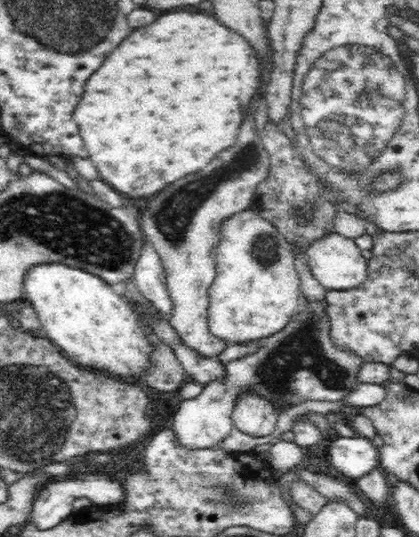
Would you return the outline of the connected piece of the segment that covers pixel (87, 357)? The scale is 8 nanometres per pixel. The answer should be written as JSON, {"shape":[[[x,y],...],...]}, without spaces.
{"shape":[[[38,263],[29,266],[26,269],[25,275],[22,275],[22,299],[30,304],[30,306],[37,312],[41,327],[45,331],[46,337],[54,344],[67,352],[70,355],[72,361],[77,361],[82,367],[93,367],[98,371],[105,370],[109,375],[113,375],[119,378],[137,377],[138,373],[148,366],[148,353],[152,350],[150,342],[146,339],[146,335],[142,333],[142,327],[138,322],[138,315],[134,312],[134,308],[129,305],[129,302],[121,295],[117,295],[113,291],[110,283],[107,283],[101,276],[93,275],[91,272],[85,270],[85,268],[73,267],[71,264],[65,263]]]}

